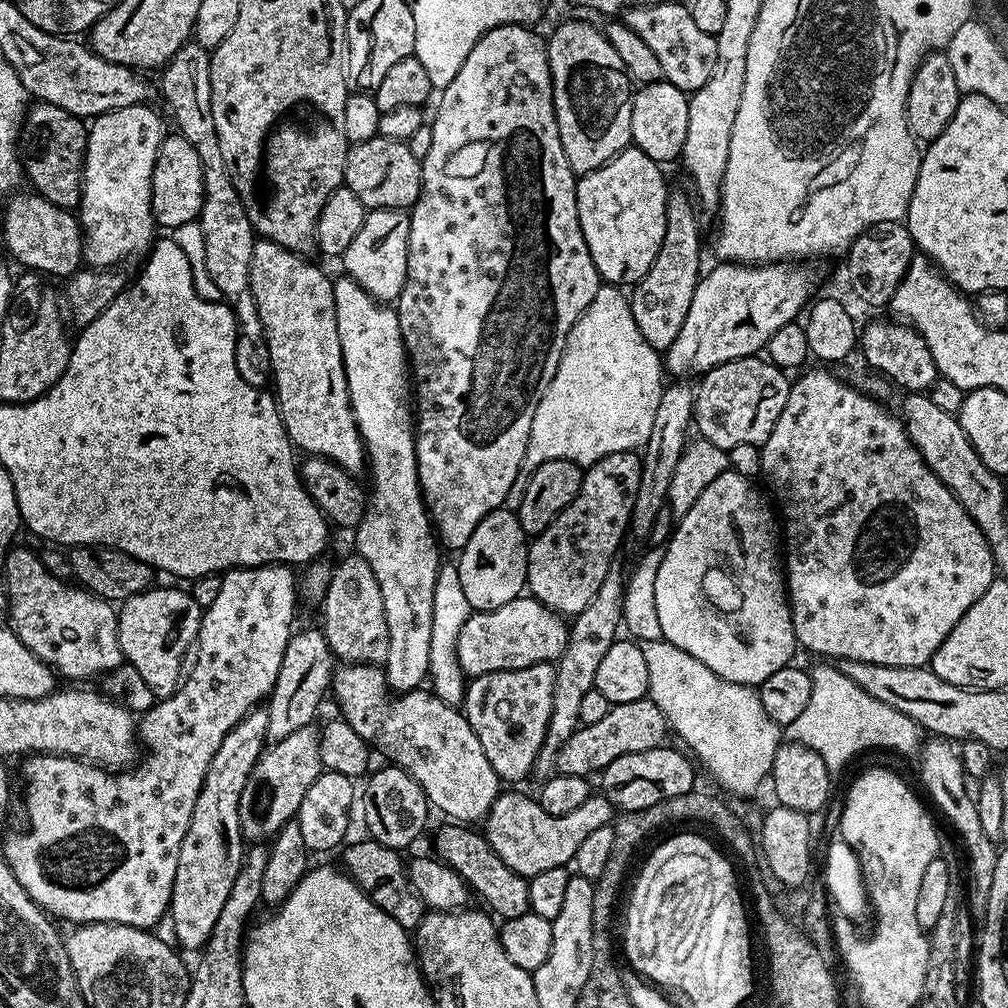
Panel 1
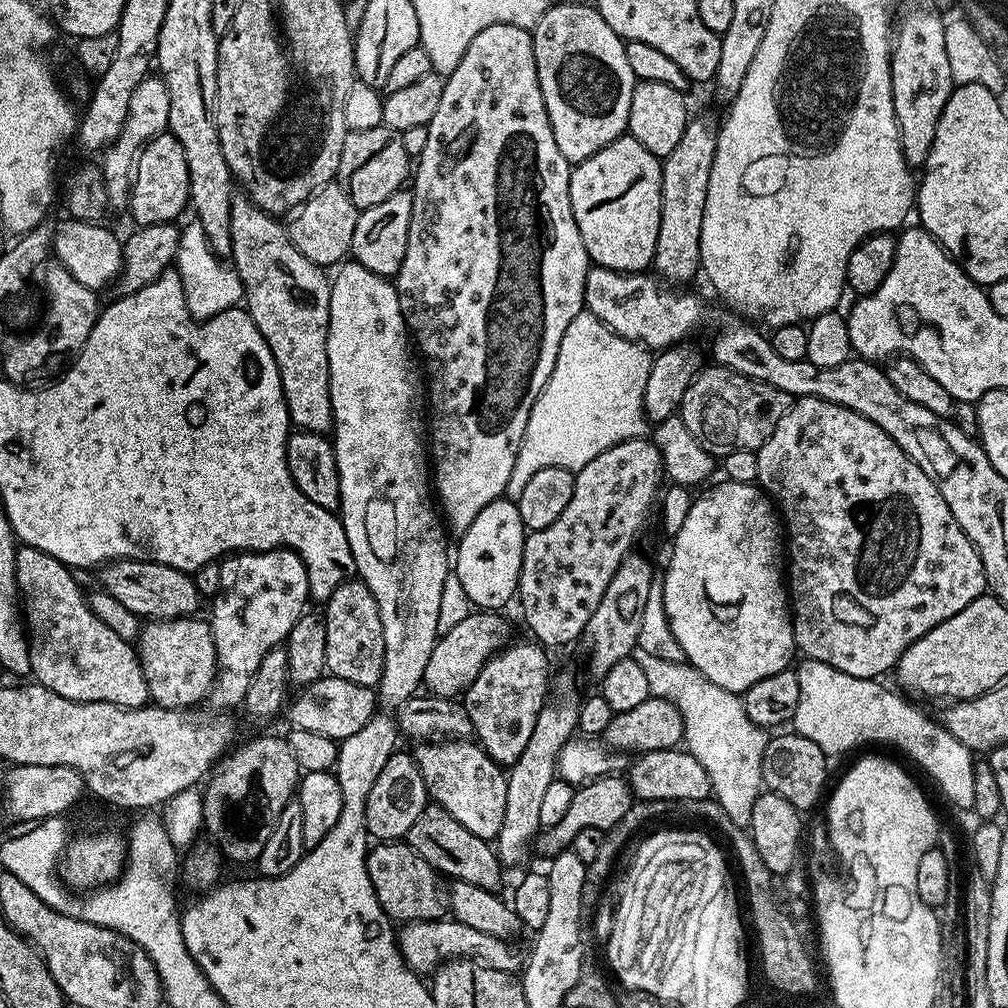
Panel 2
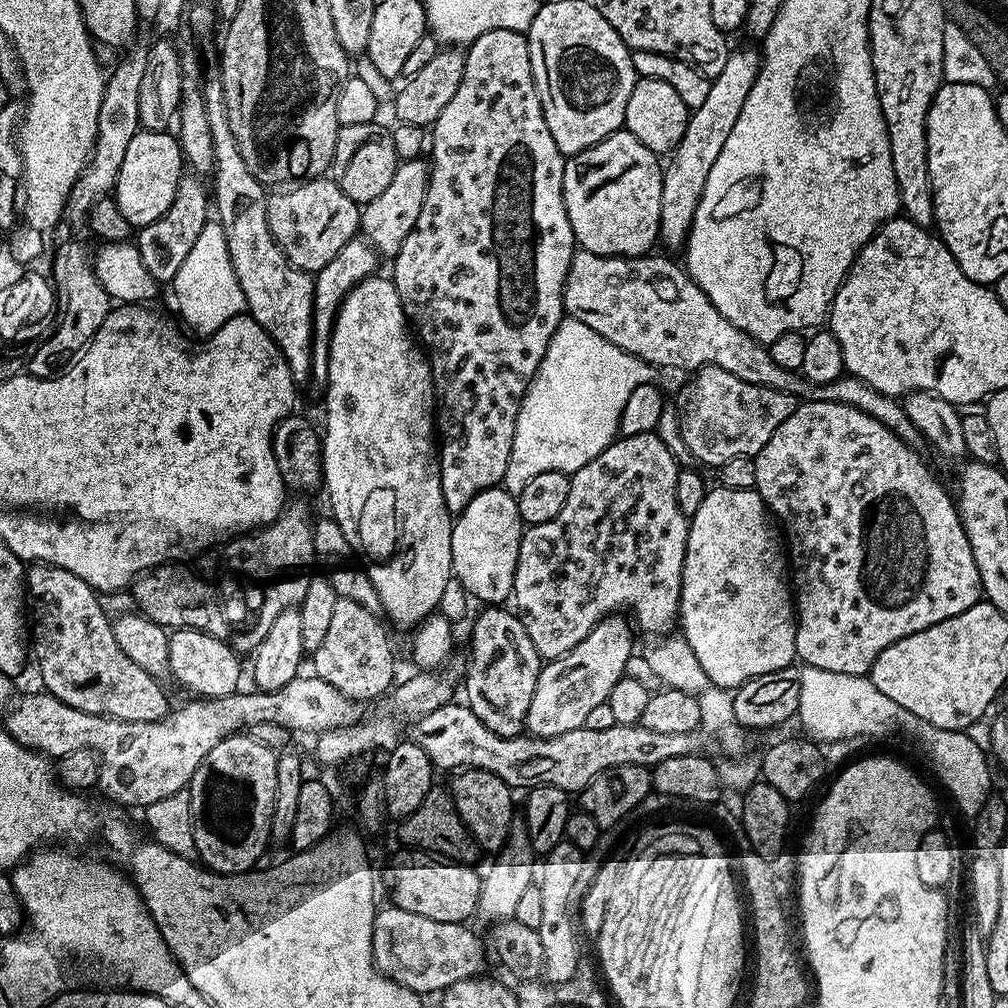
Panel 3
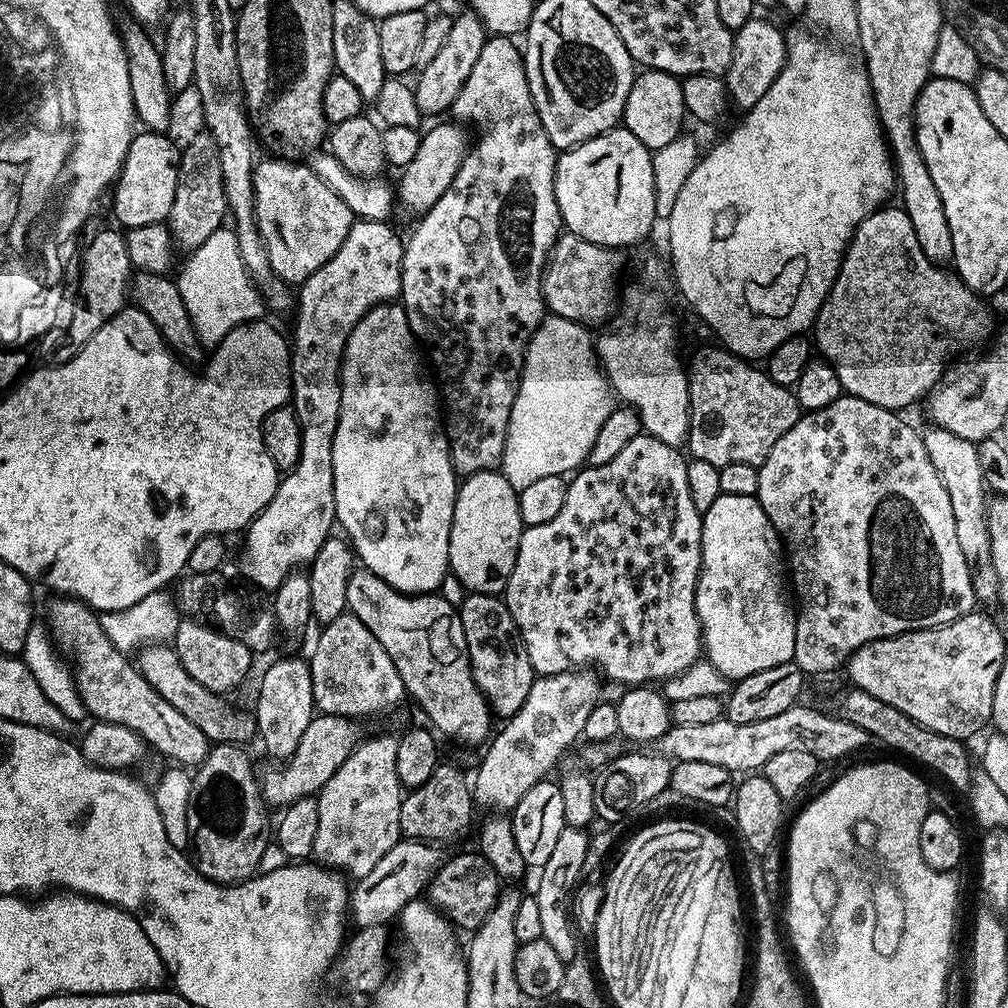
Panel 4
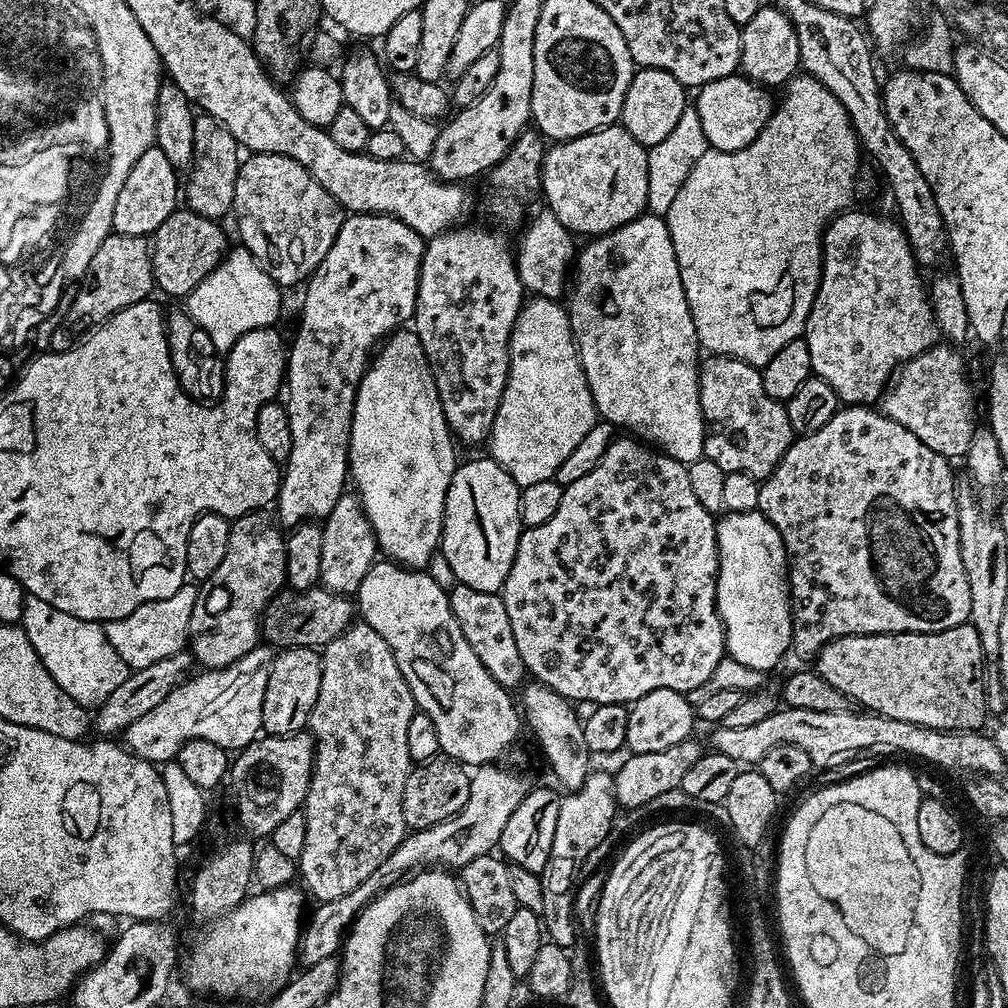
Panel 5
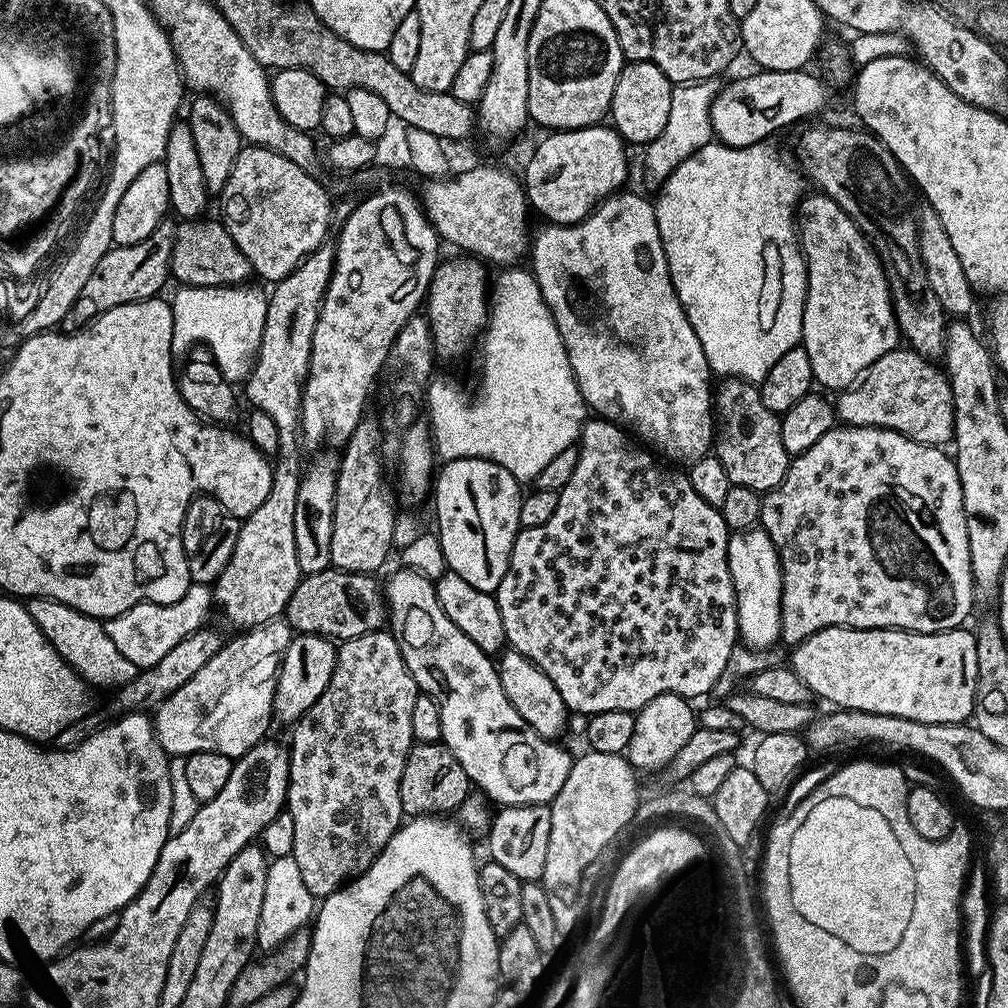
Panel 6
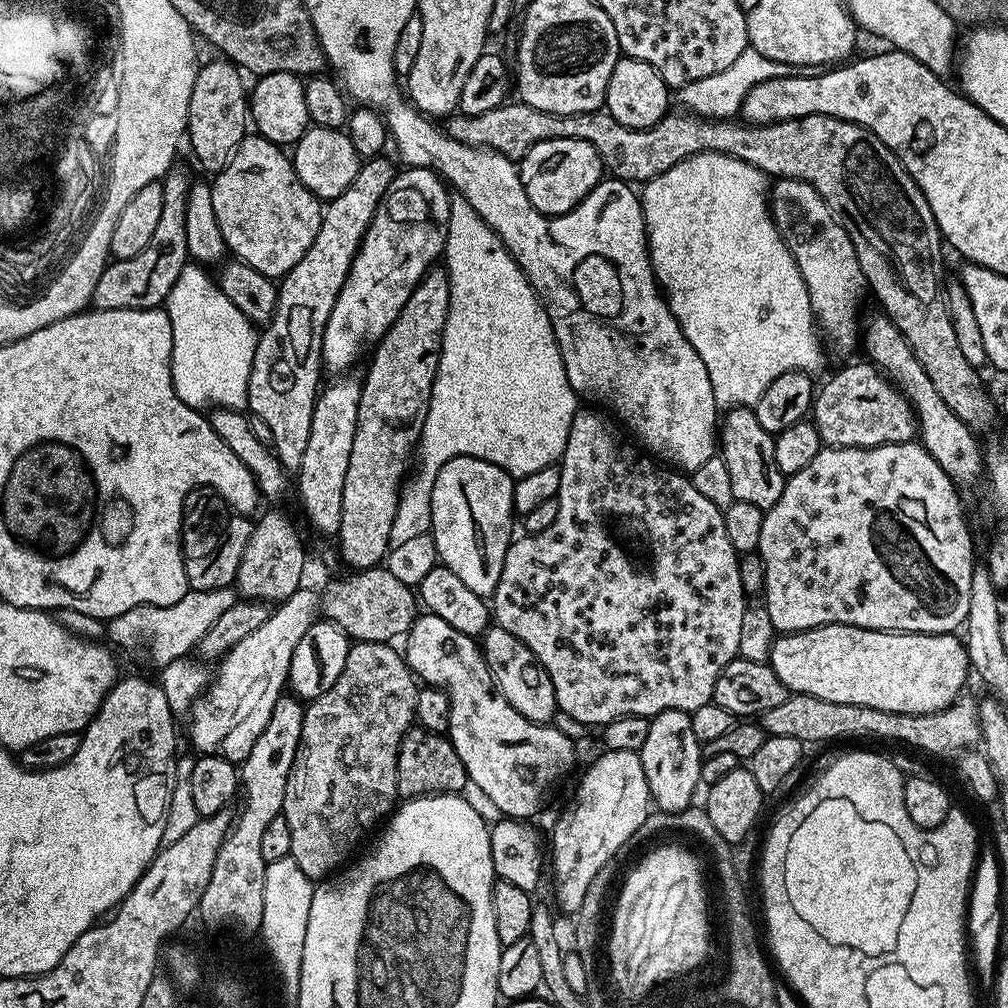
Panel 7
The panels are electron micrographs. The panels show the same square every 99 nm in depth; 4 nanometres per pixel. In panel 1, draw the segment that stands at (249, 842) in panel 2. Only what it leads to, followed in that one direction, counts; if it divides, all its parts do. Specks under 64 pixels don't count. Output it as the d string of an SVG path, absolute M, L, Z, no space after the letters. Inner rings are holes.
M309 726L294 730L290 738L269 743L260 753L240 799L240 829L245 841L267 841L275 836L285 822L299 813L302 798L306 798L306 790L310 790L322 771L319 740L319 731Z

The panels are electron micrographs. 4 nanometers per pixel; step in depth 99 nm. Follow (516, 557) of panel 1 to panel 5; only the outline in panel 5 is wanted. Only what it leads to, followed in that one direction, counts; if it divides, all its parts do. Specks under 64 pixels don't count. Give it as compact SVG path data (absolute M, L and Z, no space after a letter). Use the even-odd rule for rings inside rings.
M485 458L485 460L468 460L465 464L463 461L463 463L457 467L456 472L452 476L450 486L448 487L446 502L444 503L444 534L440 537L442 555L446 558L446 562L450 562L450 570L454 570L457 581L466 586L470 586L474 590L486 590L487 592L499 593L501 589L503 589L506 578L510 574L510 566L514 562L514 554L518 550L521 531L520 488L514 482L514 478L510 478L510 474L506 474L506 470L502 470L502 466L491 458Z

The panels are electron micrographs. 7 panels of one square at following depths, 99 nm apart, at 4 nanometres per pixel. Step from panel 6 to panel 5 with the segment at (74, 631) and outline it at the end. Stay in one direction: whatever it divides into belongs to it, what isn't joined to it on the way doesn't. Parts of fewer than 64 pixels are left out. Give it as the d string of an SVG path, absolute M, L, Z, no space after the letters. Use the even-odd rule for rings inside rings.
M26 594L20 624L54 682L83 708L99 708L132 673L108 641L99 621L76 618L37 595Z

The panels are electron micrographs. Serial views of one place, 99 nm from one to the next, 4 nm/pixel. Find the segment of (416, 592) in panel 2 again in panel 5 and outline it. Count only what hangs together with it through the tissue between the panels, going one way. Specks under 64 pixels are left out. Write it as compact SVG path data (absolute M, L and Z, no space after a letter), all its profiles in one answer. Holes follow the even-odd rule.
M412 330L391 333L375 349L356 391L348 443L348 470L351 483L356 483L355 495L360 497L360 505L376 535L379 551L409 570L427 569L440 548L440 537L444 534L444 503L458 467L455 447L422 342Z

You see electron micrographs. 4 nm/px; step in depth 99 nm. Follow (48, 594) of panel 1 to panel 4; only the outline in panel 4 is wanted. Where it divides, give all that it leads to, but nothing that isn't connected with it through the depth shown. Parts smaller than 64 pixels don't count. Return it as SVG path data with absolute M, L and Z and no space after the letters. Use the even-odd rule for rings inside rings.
M71 598L53 600L56 601L48 608L46 627L55 647L67 657L74 669L76 688L87 715L97 721L105 720L134 730L147 745L152 747L153 744L162 755L169 756L170 761L185 769L199 768L210 751L206 734L156 693L150 682L140 675L137 665L115 648L102 630L100 617L93 609Z

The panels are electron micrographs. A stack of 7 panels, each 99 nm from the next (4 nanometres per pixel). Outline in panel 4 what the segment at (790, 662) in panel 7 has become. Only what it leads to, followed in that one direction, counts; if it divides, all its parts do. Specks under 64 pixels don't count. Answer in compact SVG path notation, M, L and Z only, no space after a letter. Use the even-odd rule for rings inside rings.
M984 610L967 612L949 624L937 628L923 628L917 632L904 632L900 636L888 636L862 646L848 657L846 673L853 685L866 694L874 694L882 702L890 702L902 714L914 722L926 726L943 736L967 741L968 736L989 727L994 706L994 682L998 682L998 670L1002 670L1002 658L1006 655L1004 632L987 616Z

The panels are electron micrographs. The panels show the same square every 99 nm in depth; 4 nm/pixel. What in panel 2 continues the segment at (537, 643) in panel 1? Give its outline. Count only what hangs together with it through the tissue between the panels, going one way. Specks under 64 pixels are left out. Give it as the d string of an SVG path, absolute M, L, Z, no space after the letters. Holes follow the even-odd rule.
M473 610L458 626L443 632L430 654L430 662L426 662L423 687L431 695L456 698L467 692L474 678L482 674L482 666L509 643L508 624L500 615L496 610Z

